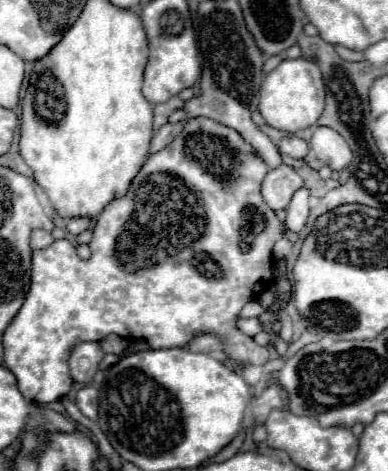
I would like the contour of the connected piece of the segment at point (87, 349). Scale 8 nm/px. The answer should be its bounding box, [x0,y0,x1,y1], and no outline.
[69,342,105,384]

